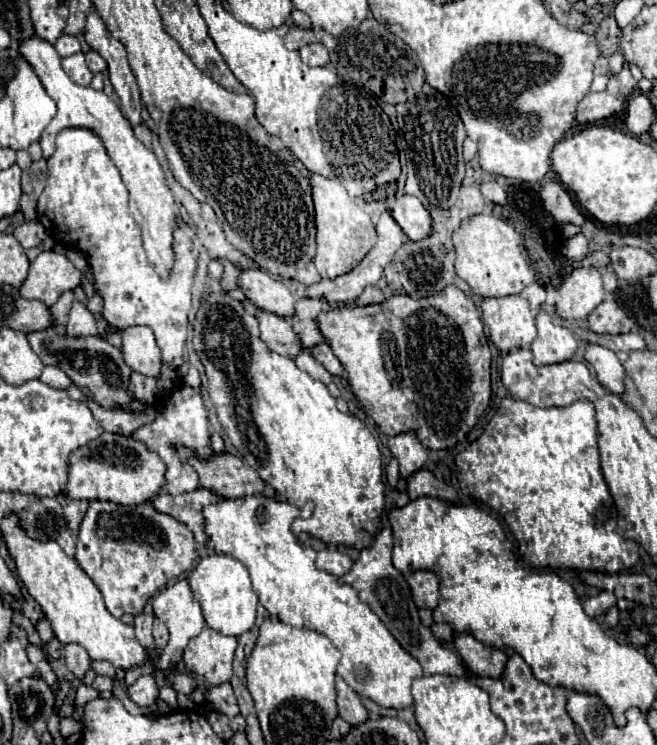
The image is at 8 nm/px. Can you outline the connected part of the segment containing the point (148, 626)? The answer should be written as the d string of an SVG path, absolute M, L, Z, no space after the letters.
M138 614L136 620L134 620L134 630L136 630L136 638L140 640L140 644L144 644L144 648L148 650L154 650L154 640L152 640L152 622L154 622L154 616L152 614Z

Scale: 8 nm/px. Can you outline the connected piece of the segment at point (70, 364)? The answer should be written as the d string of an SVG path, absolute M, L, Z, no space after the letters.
M54 326L38 332L28 334L28 342L32 350L38 354L42 364L64 368L66 376L94 402L98 402L102 408L118 408L120 404L126 404L132 400L128 394L128 378L130 368L122 360L122 350L114 348L108 340L94 336L94 338L70 338L60 336Z

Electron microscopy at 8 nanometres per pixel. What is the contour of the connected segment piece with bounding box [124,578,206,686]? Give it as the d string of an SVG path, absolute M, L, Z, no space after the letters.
M182 578L182 580L176 580L172 586L164 588L164 590L154 598L152 606L154 606L154 616L160 618L160 620L168 626L168 630L170 630L170 640L168 640L168 646L164 648L164 652L160 654L156 666L146 664L146 666L132 668L132 670L126 672L126 676L124 676L126 686L130 686L130 684L132 684L134 680L138 680L142 674L150 674L154 668L164 668L164 664L178 664L180 658L182 658L182 650L186 648L188 640L194 638L194 636L198 636L198 634L202 632L202 628L206 626L206 620L204 620L204 616L202 616L200 604L198 604L198 600L194 598L194 594L192 594L192 590L190 590L190 586L188 586L188 580L184 580L184 578Z

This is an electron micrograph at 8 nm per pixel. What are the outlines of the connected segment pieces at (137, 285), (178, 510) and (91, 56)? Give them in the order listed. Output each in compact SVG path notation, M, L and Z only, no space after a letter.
M64 128L58 136L56 136L56 152L48 158L48 174L46 174L46 186L44 186L44 192L42 192L42 196L38 198L38 222L46 228L46 232L48 232L48 236L54 240L54 242L58 242L58 244L64 244L64 246L68 246L68 248L74 248L74 250L78 250L84 258L86 258L86 262L88 262L88 266L90 266L90 270L92 270L92 278L94 278L94 290L102 296L102 300L104 300L104 318L106 318L106 322L110 322L112 326L116 326L116 328L128 328L128 326L134 326L134 324L144 324L144 326L150 326L152 328L152 332L154 332L154 336L156 336L156 342L158 342L158 348L162 350L162 360L168 364L168 366L172 366L172 368L178 368L182 362L184 362L184 342L186 342L186 324L188 324L188 310L190 310L190 288L192 288L192 280L194 280L194 272L196 272L196 254L194 254L194 242L192 242L192 238L194 238L194 234L196 234L196 228L188 222L188 218L186 218L186 214L180 214L178 218L176 218L176 222L174 222L174 244L172 244L172 250L174 250L174 256L176 256L176 260L174 260L174 266L170 268L170 274L168 274L168 278L166 280L162 280L158 274L156 274L156 270L154 270L154 266L148 262L148 256L146 256L146 252L144 252L144 246L142 246L142 230L140 230L140 226L136 224L136 220L130 216L130 212L128 212L128 188L124 186L124 182L122 182L122 176L120 176L120 170L114 166L114 162L112 162L112 158L108 156L108 152L106 152L106 148L104 148L104 144L102 144L102 140L100 140L100 136L98 134L94 134L92 130L88 130L88 128Z
M196 488L192 492L186 494L178 494L178 496L170 496L166 492L160 492L152 498L152 506L162 512L168 514L180 522L184 522L192 532L194 538L198 540L198 544L206 542L206 534L204 534L204 520L202 520L202 508L216 502L218 498L208 492L206 488Z
M90 50L90 52L86 54L86 62L88 62L88 68L90 68L92 72L102 72L102 70L106 70L104 58L102 58L98 52L94 52L94 50Z

